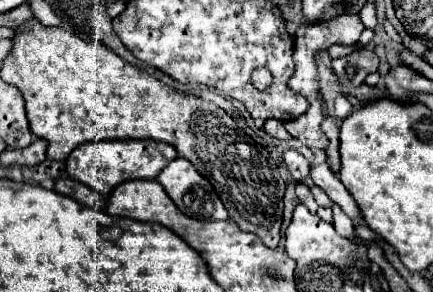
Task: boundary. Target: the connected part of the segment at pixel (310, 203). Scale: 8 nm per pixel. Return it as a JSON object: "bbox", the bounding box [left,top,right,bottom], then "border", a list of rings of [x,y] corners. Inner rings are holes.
{"bbox":[297,182,317,212],"border":[[[301,182],[297,184],[297,198],[299,198],[301,204],[305,204],[309,208],[309,212],[317,212],[317,202],[315,202],[311,190],[305,184],[301,184]]]}

